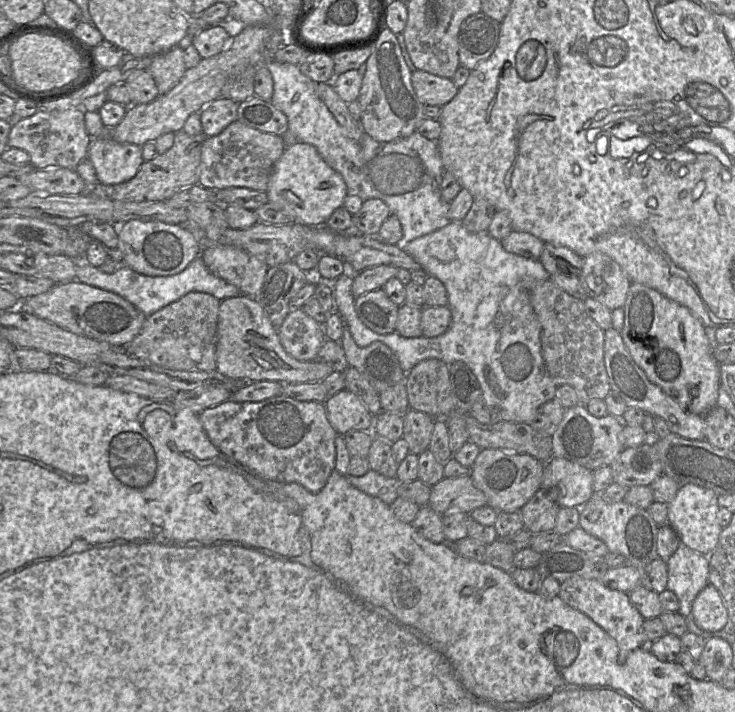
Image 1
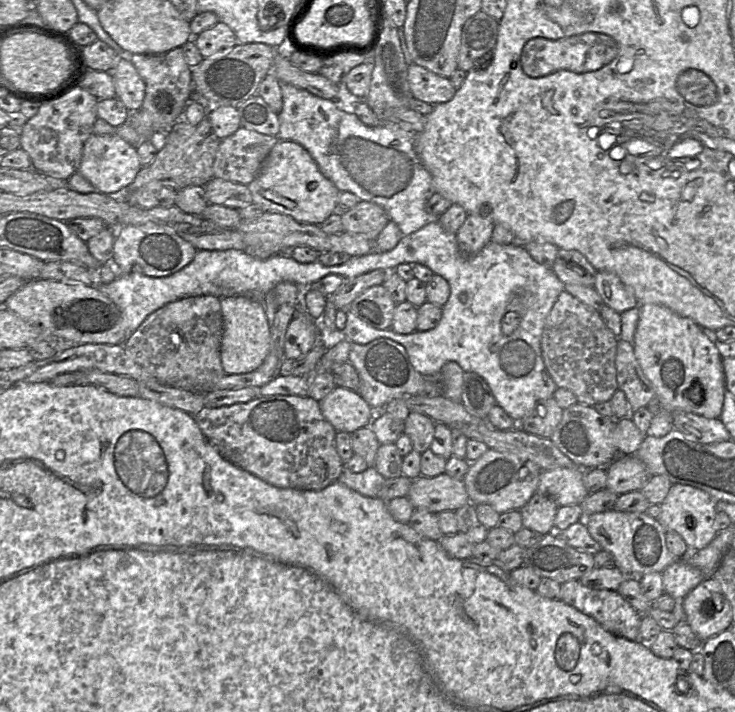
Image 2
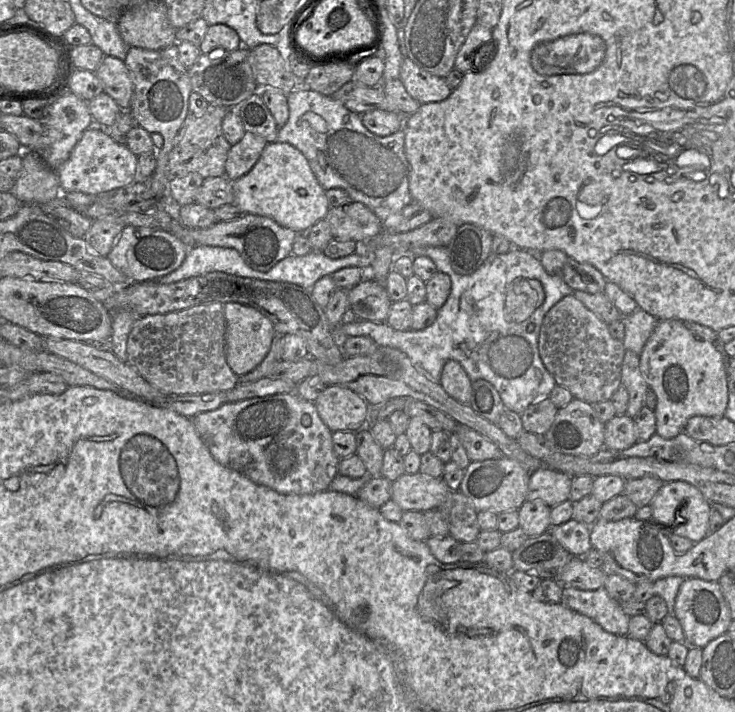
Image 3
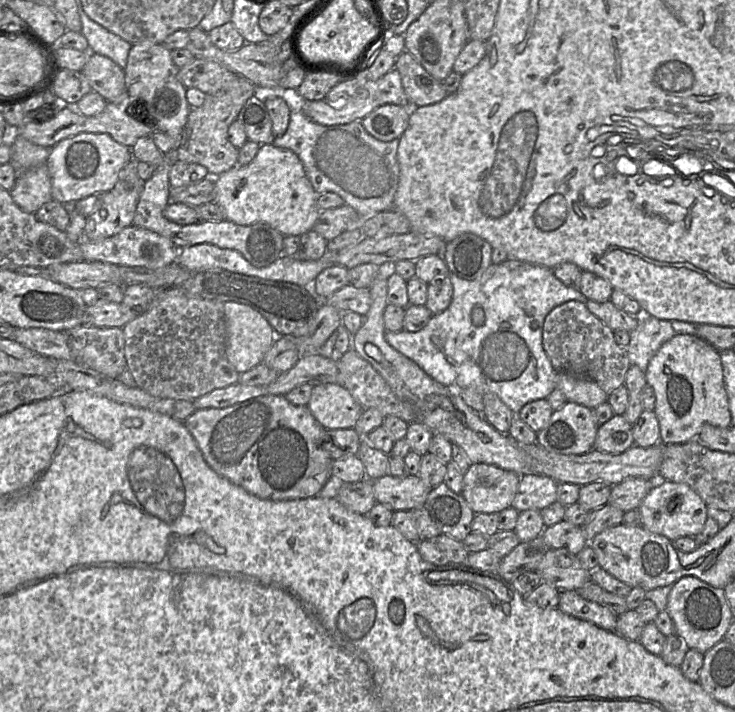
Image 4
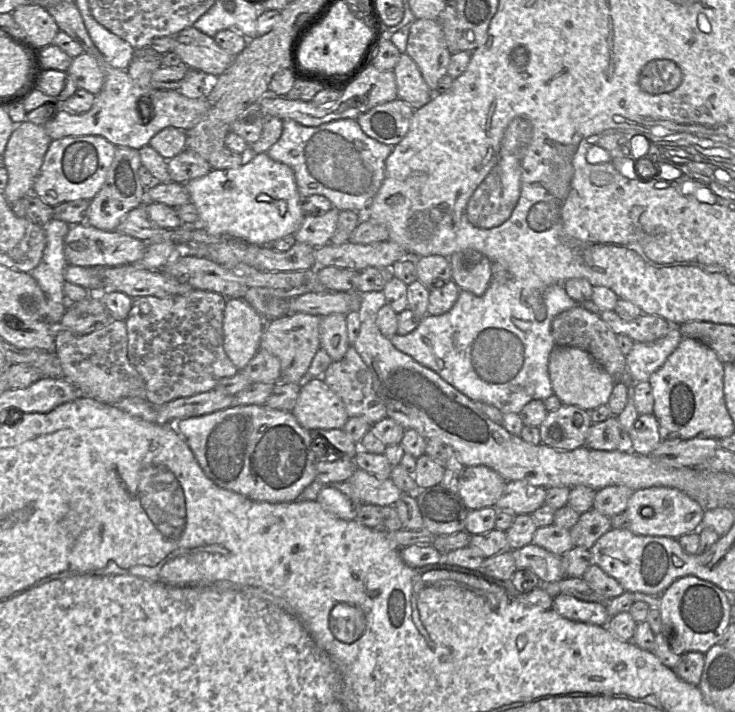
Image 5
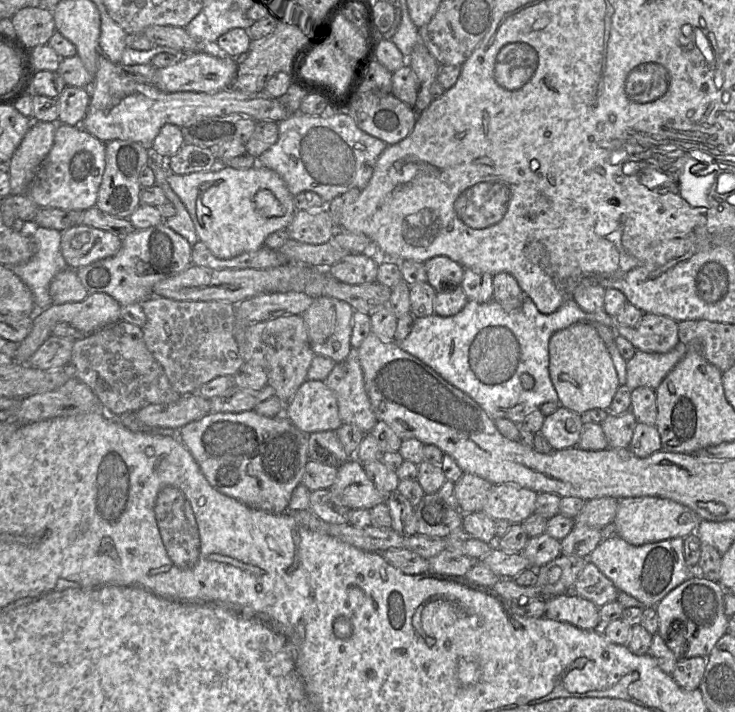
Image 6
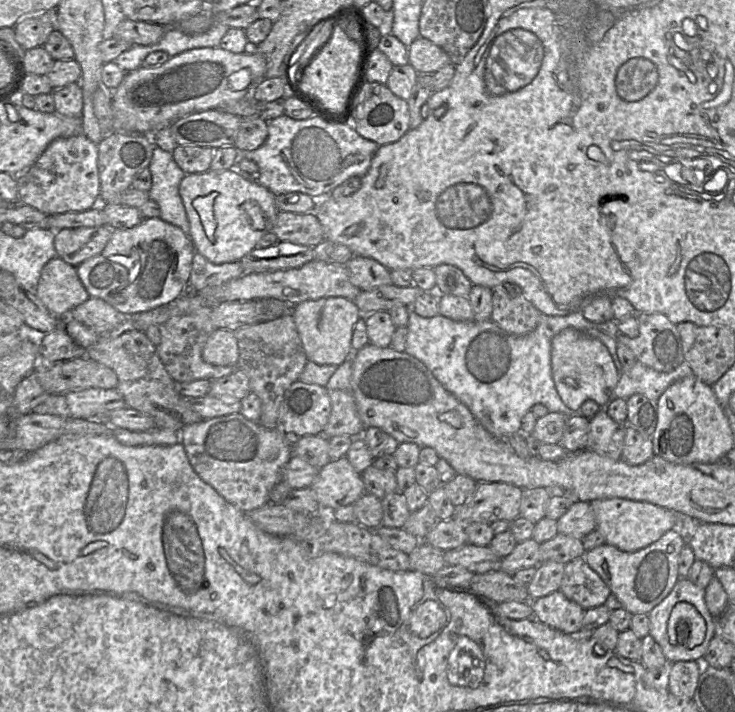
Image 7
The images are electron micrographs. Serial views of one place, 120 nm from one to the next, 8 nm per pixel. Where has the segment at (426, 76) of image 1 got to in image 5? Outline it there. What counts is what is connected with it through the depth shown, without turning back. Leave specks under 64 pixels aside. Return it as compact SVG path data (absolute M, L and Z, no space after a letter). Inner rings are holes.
M401 53L393 71L396 77L398 98L405 101L413 109L424 106L432 99L432 91L418 66L407 53Z

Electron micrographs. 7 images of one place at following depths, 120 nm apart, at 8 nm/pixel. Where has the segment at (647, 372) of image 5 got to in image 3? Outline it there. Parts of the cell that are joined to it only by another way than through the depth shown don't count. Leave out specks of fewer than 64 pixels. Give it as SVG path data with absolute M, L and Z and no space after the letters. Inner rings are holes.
M637 309L628 316L623 316L625 336L623 345L626 350L640 354L644 345L651 336L658 319L648 312Z

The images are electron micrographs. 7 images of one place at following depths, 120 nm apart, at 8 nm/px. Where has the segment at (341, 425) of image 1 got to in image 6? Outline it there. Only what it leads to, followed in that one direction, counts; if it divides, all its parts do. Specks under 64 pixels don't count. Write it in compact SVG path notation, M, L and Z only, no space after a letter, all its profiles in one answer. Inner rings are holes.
M306 379L285 406L283 415L307 434L335 431L343 424L333 392L320 380Z

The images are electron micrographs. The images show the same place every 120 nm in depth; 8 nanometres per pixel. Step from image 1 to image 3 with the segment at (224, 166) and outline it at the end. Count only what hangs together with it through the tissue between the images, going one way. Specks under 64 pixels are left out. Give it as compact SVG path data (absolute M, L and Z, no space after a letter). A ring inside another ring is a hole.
M246 131L239 142L228 151L225 163L225 176L237 180L248 173L258 161L267 140L255 133Z

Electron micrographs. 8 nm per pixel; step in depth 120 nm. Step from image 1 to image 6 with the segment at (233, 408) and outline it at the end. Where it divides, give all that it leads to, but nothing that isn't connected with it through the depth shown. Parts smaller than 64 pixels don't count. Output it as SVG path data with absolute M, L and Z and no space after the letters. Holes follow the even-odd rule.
M254 410L238 413L209 413L184 425L177 438L190 451L204 476L219 492L233 497L247 506L271 513L288 511L293 490L302 483L309 461L309 434L299 430L286 416L266 417Z

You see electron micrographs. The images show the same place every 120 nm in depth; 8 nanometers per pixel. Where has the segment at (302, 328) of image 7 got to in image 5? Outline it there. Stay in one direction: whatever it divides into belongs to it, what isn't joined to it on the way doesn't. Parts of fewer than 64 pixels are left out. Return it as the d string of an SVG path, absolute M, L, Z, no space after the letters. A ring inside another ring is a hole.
M332 313L321 317L320 347L327 352L333 361L342 359L350 346L345 315Z

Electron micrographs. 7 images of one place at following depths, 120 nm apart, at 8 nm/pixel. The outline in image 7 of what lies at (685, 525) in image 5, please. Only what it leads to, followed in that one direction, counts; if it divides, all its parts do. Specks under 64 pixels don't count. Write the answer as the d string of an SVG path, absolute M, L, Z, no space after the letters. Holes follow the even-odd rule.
M624 498L596 499L589 503L596 518L596 530L602 534L605 543L625 552L643 549L667 531L677 528L677 513L680 513L649 502Z

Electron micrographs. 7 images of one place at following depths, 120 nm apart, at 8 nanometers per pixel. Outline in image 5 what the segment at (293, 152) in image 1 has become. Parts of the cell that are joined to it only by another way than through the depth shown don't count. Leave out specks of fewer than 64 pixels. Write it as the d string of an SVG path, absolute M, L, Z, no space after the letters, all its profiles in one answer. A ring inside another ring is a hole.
M266 152L246 157L246 162L238 167L211 169L206 175L184 185L190 202L198 211L198 225L211 235L230 236L255 245L271 245L284 236L294 235L305 216L293 170L288 165L270 158Z

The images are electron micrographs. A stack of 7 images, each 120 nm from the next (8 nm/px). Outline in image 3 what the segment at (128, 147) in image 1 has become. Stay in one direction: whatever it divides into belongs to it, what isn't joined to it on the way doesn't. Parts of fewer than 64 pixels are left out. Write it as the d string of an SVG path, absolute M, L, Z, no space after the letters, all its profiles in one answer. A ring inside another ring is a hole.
M93 125L82 134L69 158L55 171L62 193L82 192L99 195L130 185L137 179L137 156L126 145L114 141L104 128Z

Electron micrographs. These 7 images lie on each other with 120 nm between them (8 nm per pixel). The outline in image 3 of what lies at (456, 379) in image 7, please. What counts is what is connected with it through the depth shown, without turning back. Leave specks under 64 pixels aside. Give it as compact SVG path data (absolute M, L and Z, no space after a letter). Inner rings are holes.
M421 247L409 250L411 257L426 256L433 260L439 272L447 274L451 279L451 292L441 308L438 309L436 320L429 327L422 330L395 330L386 322L371 322L358 320L340 324L341 330L347 336L369 336L378 346L388 346L404 352L413 366L429 380L439 383L441 371L448 360L456 360L467 372L471 381L484 379L489 381L498 391L504 406L518 414L540 398L549 397L556 386L553 375L545 367L539 354L539 336L541 326L548 311L563 297L573 294L573 289L567 285L559 275L550 275L544 269L538 254L513 247L504 254L491 253L484 263L470 275L457 274L450 262L447 247ZM519 279L538 280L543 287L544 302L536 308L532 315L520 323L507 321L505 318L505 300L513 283ZM528 325L535 326L532 332L528 332Z

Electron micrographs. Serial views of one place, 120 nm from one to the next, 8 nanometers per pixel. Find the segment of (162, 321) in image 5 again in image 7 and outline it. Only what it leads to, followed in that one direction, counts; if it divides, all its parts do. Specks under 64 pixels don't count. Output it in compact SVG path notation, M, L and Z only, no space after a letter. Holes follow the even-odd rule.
M204 306L192 314L173 317L158 326L161 342L156 347L157 354L175 382L184 383L201 379L211 381L231 375L237 369L236 366L211 365L202 358L203 347L209 335L215 330L210 318L212 309L211 306Z

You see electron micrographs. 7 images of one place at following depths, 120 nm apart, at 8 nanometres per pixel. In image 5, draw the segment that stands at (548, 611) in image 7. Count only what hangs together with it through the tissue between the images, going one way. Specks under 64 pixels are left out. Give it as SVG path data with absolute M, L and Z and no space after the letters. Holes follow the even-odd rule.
M570 595L554 597L551 609L566 619L594 626L606 626L610 619L606 603L586 602Z

